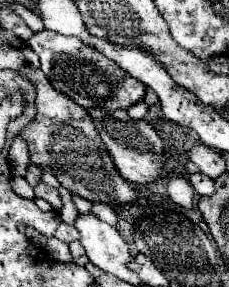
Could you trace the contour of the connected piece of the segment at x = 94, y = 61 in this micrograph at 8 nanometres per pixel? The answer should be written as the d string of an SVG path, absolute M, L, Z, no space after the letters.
M37 32L27 40L29 48L39 56L41 70L49 78L49 82L63 94L67 94L71 100L77 100L79 106L91 108L99 106L105 110L127 110L131 104L143 100L145 86L129 76L125 70L121 70L113 60L109 60L99 50L83 44L81 40L73 36L61 36L57 32Z

